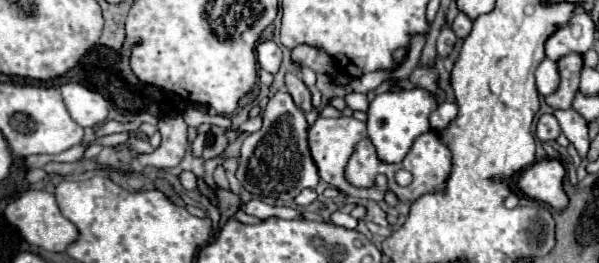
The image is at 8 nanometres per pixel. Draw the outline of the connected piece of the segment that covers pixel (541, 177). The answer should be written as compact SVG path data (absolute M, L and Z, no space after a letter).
M544 159L524 169L518 179L518 185L524 195L544 201L560 211L568 203L568 197L562 189L562 179L564 179L562 163L556 159Z

